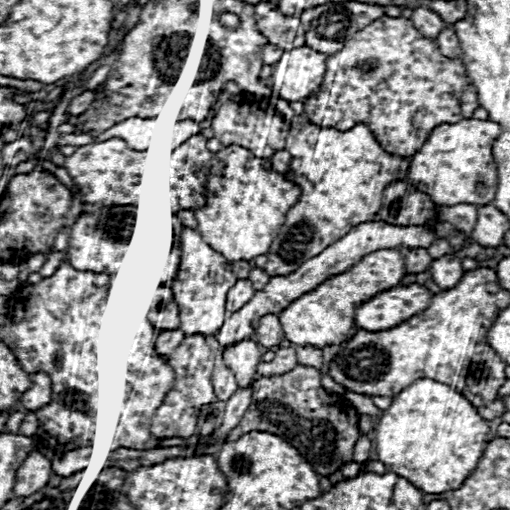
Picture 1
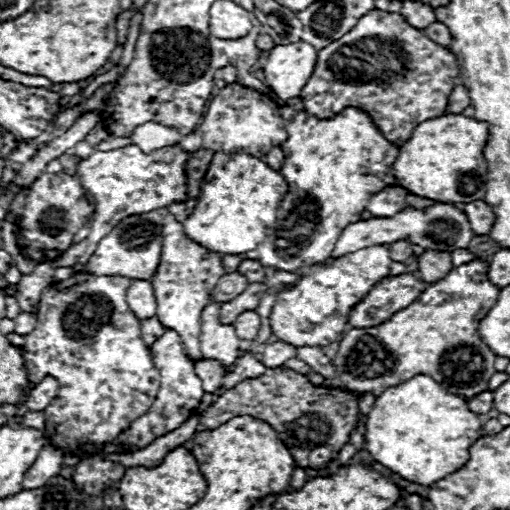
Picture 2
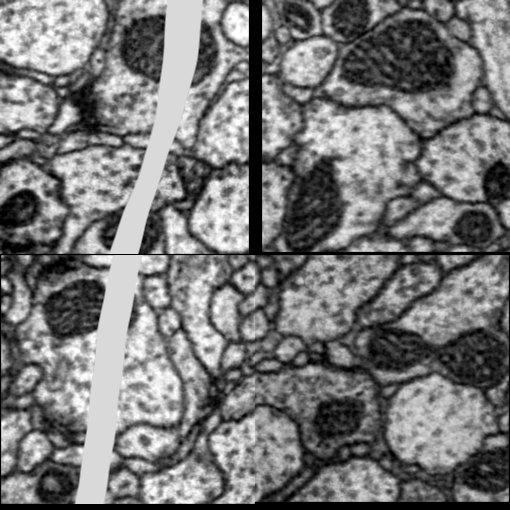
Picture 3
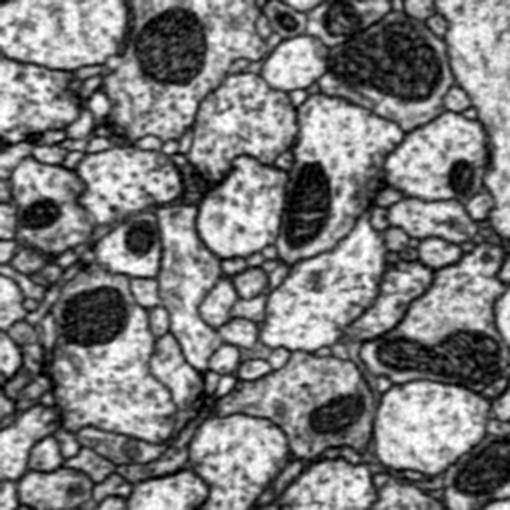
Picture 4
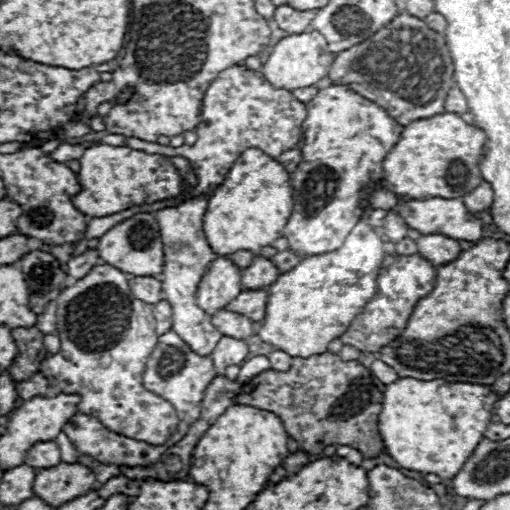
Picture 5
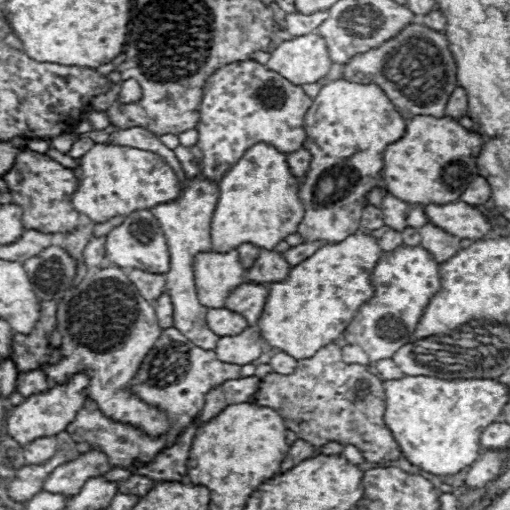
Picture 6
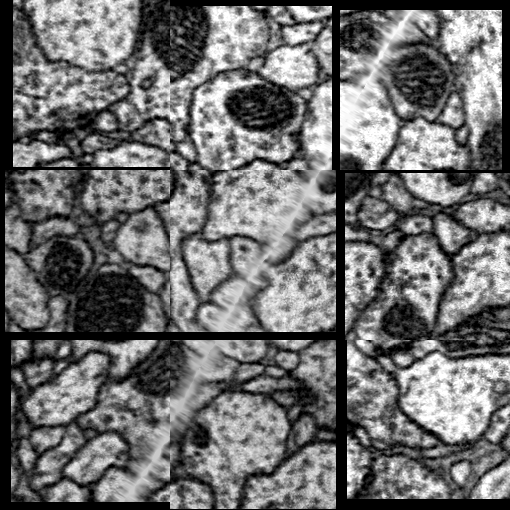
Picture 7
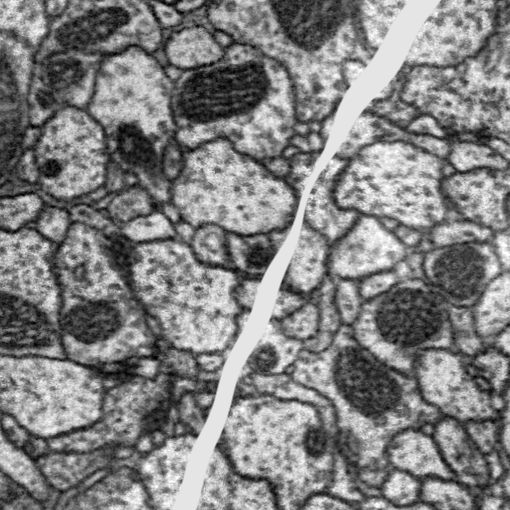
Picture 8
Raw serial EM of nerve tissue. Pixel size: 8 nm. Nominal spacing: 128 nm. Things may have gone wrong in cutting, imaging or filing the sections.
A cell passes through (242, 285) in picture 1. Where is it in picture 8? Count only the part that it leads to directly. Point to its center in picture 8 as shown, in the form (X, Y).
(208, 243)

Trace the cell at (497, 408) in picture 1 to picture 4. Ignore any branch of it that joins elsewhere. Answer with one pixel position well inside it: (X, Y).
(495, 391)

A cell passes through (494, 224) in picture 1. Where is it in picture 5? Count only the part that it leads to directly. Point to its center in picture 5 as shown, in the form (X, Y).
(482, 199)

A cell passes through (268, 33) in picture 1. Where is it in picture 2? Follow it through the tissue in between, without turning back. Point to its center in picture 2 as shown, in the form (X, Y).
(285, 27)

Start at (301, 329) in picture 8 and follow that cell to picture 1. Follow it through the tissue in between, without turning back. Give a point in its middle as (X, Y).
(269, 332)

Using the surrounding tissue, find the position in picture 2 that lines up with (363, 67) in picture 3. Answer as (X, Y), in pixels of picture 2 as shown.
(346, 69)

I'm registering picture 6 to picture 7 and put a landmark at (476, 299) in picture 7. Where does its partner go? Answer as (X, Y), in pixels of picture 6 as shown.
(468, 302)

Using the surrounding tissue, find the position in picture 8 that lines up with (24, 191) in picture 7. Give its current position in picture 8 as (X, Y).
(507, 205)

